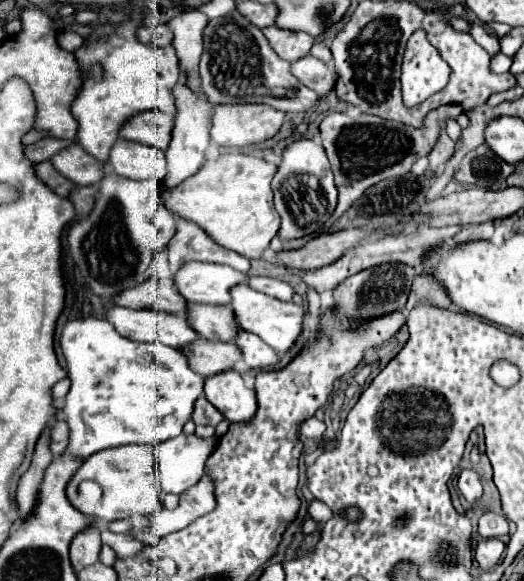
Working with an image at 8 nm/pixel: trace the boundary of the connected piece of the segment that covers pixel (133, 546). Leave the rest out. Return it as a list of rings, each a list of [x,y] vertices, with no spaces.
[[[106,528],[102,530],[102,544],[110,546],[116,552],[116,556],[120,556],[120,558],[134,556],[144,548],[144,544],[138,542],[136,538],[132,538],[130,534],[112,534]]]

